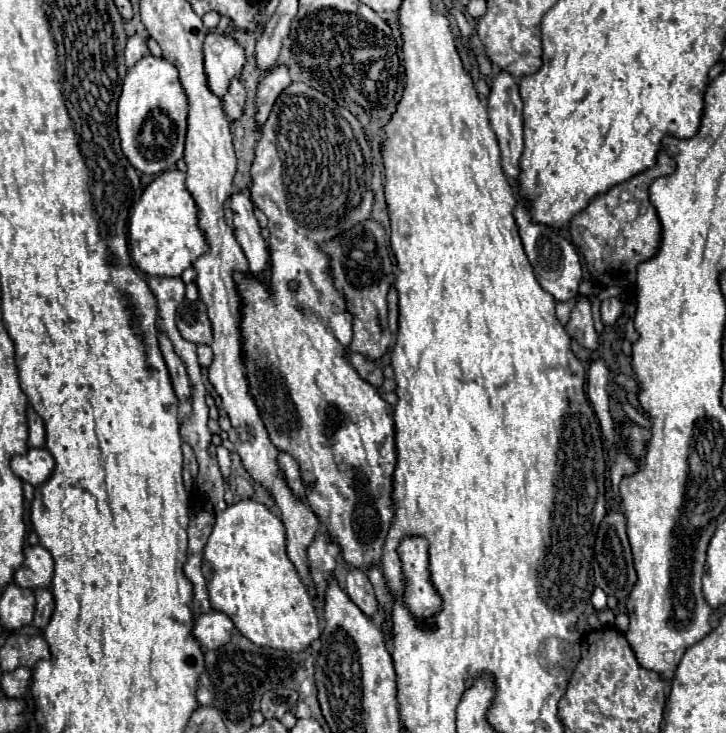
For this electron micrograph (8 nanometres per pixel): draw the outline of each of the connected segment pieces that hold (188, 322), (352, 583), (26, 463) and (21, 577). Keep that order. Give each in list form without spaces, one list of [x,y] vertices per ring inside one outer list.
[[[184,300],[178,306],[178,330],[182,336],[194,344],[210,344],[212,342],[212,326],[206,314],[206,306],[202,300],[190,302]]]
[[[350,570],[346,576],[346,594],[350,600],[364,612],[364,614],[376,614],[378,612],[378,600],[374,596],[372,584],[364,570]]]
[[[28,448],[26,454],[14,456],[10,462],[14,474],[32,486],[38,486],[50,478],[54,468],[54,458],[46,448]]]
[[[28,546],[24,550],[24,566],[14,572],[14,584],[20,588],[50,588],[52,584],[52,556],[42,546]]]

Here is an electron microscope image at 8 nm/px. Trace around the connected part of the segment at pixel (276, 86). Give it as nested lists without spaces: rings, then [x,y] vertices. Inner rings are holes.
[[[278,66],[274,68],[260,84],[258,84],[258,90],[256,90],[256,126],[262,128],[270,110],[272,110],[272,104],[274,100],[278,98],[278,94],[290,86],[290,74],[288,74],[288,68],[286,66]]]

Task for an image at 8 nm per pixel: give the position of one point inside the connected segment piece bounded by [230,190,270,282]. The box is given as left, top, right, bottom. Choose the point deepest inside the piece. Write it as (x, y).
(246, 228)

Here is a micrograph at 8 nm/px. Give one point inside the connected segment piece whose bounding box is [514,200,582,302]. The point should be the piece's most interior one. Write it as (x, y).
(555, 261)

